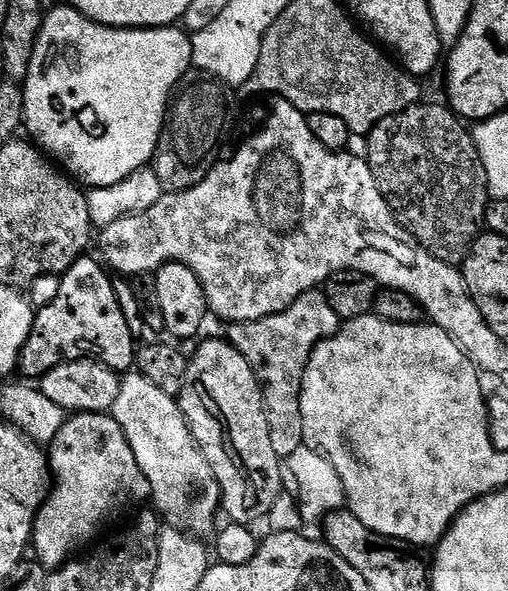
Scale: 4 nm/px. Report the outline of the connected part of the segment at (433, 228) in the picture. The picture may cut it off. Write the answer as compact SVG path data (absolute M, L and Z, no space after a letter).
M419 101L392 117L384 117L384 121L374 126L365 140L364 158L376 177L376 185L384 201L388 201L407 233L416 237L416 241L429 255L445 263L461 265L466 262L471 247L483 234L486 208L490 206L492 196L486 185L486 170L467 124L449 106L442 104L441 107L438 103L426 102Z

